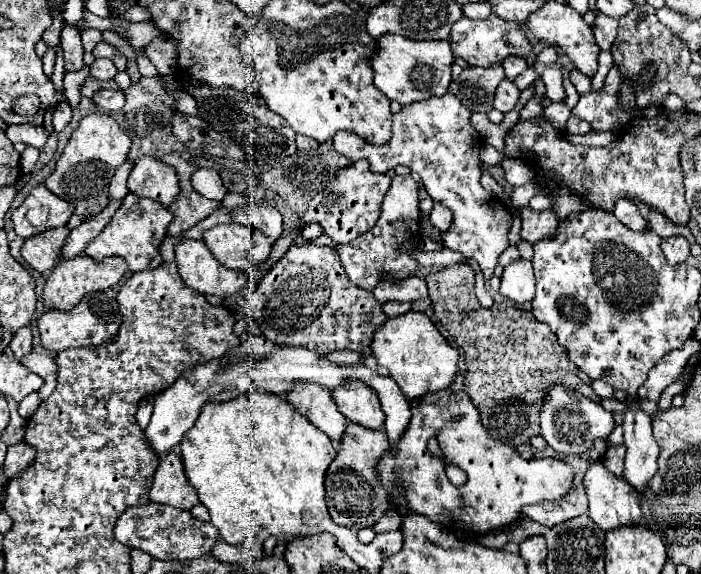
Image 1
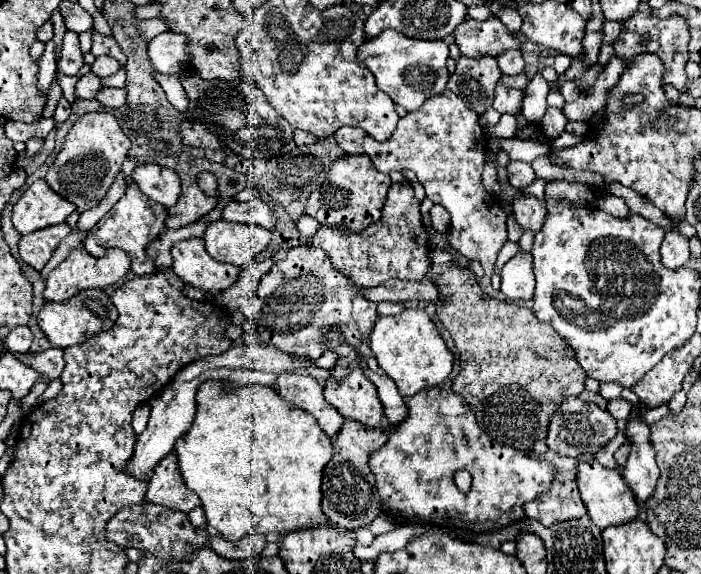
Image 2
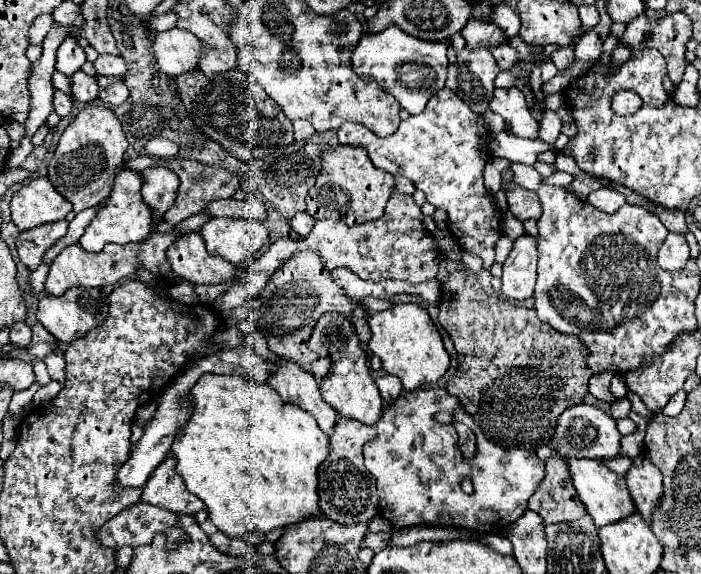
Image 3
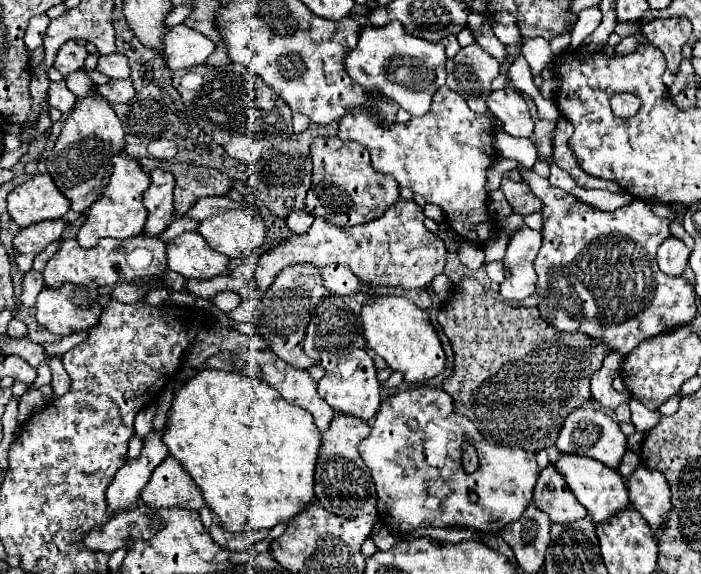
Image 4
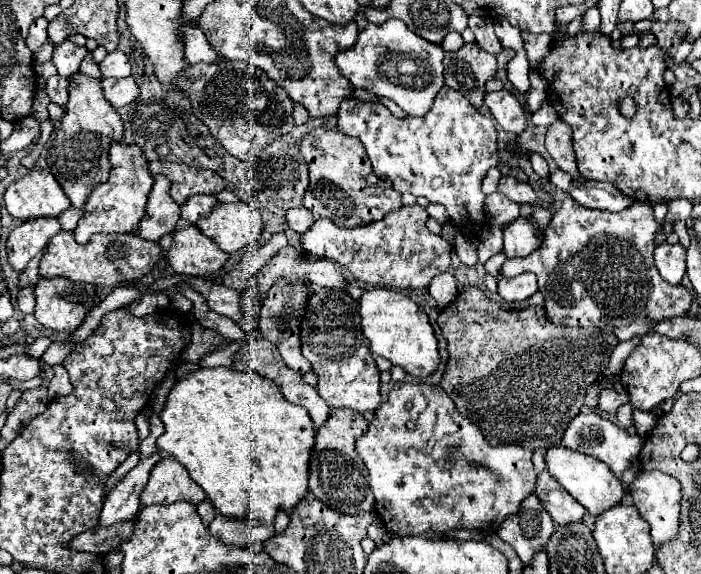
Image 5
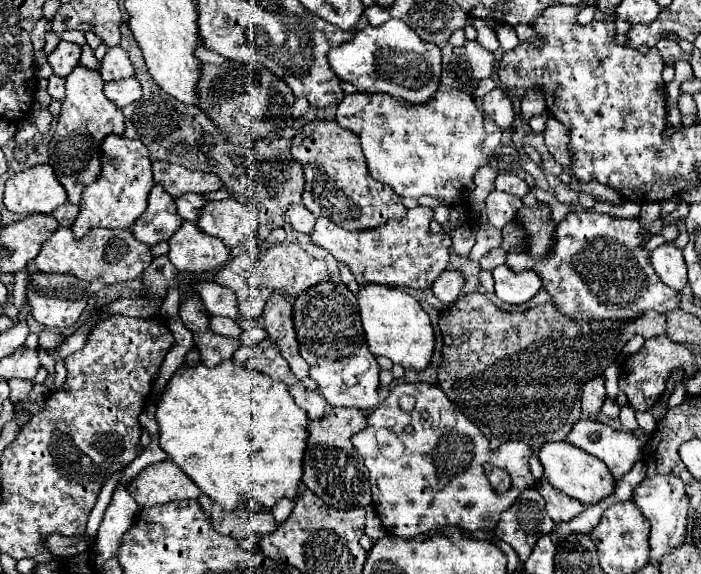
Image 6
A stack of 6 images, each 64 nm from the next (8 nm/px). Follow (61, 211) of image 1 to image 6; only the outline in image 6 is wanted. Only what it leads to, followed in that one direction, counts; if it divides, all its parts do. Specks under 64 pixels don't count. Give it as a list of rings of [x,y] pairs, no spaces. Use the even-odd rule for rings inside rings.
[[[48,164],[18,172],[6,182],[4,204],[14,214],[52,214],[66,202],[66,192]]]

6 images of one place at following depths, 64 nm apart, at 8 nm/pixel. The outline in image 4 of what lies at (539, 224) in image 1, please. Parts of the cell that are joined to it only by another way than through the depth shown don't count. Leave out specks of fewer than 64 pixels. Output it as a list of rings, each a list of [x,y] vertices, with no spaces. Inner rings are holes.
[[[504,178],[500,188],[506,194],[506,200],[510,202],[514,214],[528,216],[532,212],[540,212],[542,210],[540,198],[532,194],[532,190],[528,188],[528,184],[524,184],[524,182],[512,182],[512,180]]]

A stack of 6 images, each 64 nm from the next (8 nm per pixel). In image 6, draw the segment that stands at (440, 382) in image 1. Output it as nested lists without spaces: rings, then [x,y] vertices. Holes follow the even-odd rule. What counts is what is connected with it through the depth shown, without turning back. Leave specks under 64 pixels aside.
[[[366,284],[358,292],[358,304],[366,342],[374,356],[386,356],[394,364],[400,364],[412,372],[420,372],[430,366],[434,354],[434,330],[428,314],[422,310],[416,298],[398,288]]]

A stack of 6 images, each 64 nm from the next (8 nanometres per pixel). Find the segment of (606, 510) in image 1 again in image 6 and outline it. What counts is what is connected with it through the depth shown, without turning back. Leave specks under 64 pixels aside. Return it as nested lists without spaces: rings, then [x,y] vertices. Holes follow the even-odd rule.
[[[548,442],[538,450],[538,456],[544,466],[544,476],[552,482],[552,486],[576,498],[584,506],[596,504],[614,494],[616,480],[612,480],[612,474],[608,472],[608,468],[604,468],[604,464],[596,460],[596,456],[588,456],[584,450],[574,448],[568,442]]]

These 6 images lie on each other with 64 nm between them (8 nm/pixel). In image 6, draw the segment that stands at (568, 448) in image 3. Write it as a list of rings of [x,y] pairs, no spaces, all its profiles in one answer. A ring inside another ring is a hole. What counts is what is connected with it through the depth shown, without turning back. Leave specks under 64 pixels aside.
[[[578,420],[566,436],[572,446],[600,458],[614,478],[622,478],[642,456],[646,438],[636,438],[630,432],[620,432],[598,420]]]

